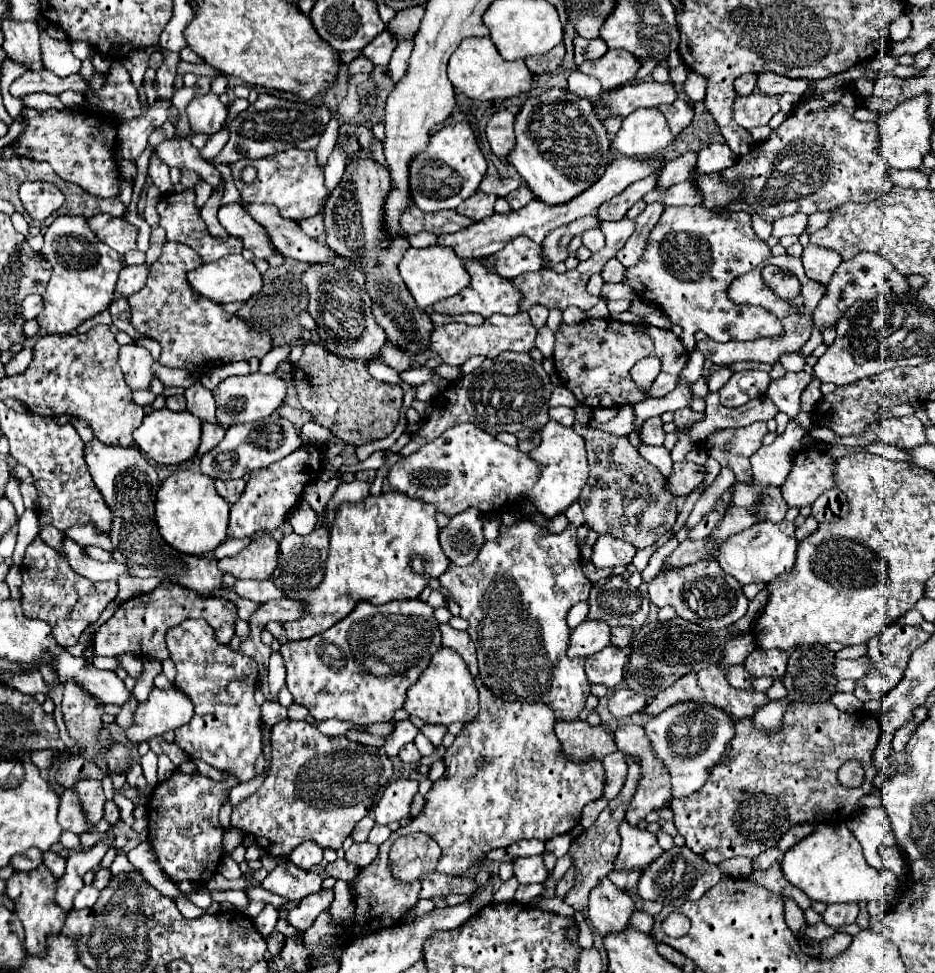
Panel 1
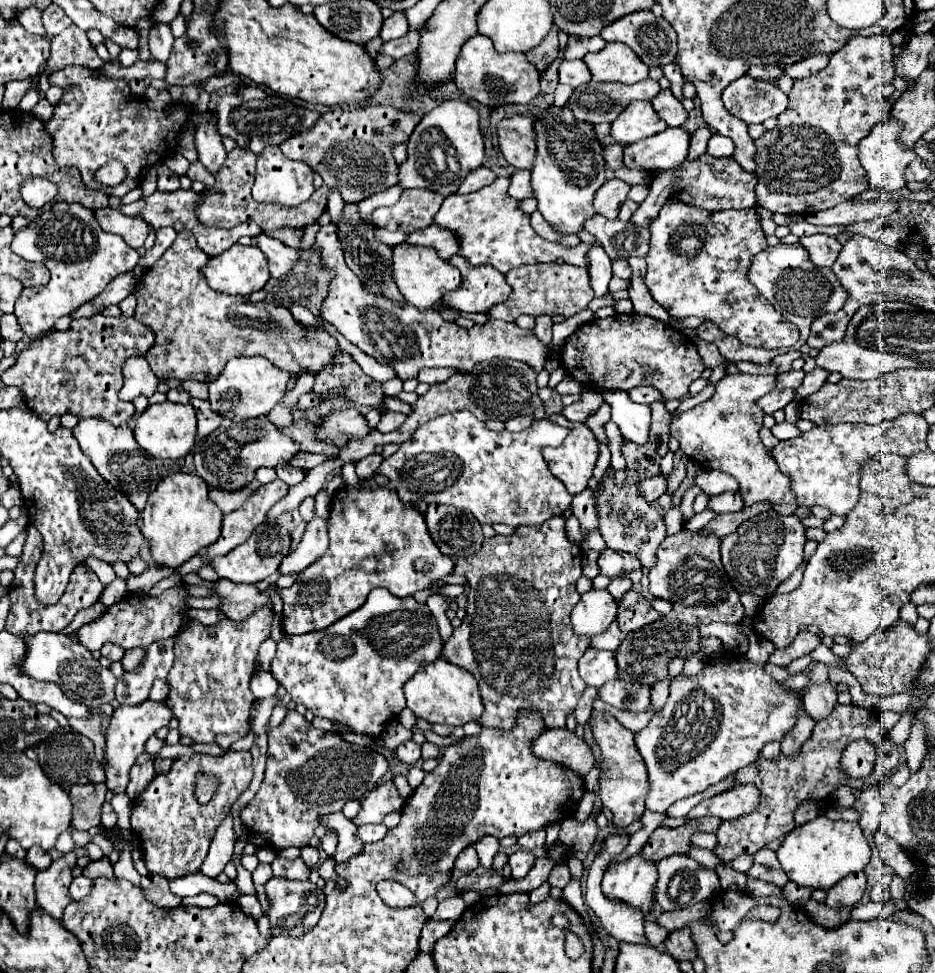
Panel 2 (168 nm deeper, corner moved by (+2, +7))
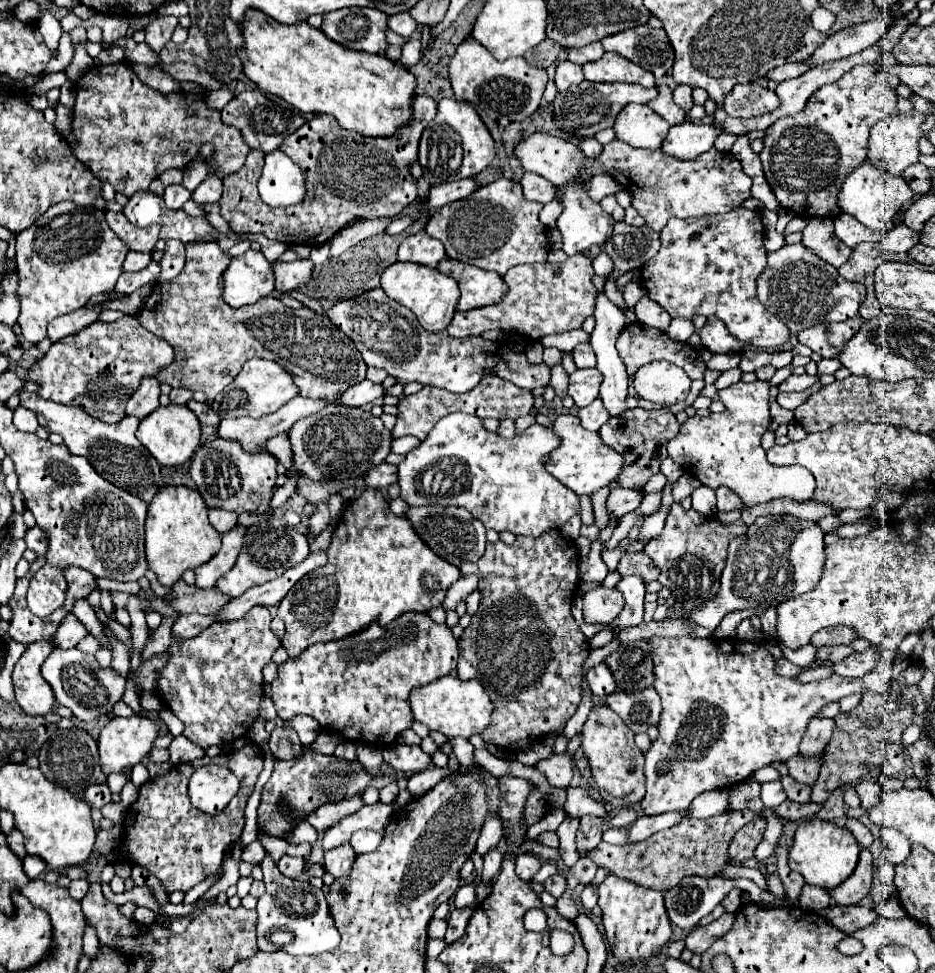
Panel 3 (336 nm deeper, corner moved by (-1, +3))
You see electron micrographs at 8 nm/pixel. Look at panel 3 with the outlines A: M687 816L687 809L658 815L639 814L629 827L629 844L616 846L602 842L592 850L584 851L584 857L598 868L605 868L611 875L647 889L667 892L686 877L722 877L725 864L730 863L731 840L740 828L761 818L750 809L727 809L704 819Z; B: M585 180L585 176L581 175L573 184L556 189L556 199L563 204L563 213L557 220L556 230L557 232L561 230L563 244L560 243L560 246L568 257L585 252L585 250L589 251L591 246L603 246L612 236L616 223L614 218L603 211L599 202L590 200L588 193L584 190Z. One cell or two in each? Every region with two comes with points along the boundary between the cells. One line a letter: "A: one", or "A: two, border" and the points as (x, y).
A: two, border (686, 816), (683, 821), (669, 828), (659, 830), (641, 841), (630, 843)
B: one

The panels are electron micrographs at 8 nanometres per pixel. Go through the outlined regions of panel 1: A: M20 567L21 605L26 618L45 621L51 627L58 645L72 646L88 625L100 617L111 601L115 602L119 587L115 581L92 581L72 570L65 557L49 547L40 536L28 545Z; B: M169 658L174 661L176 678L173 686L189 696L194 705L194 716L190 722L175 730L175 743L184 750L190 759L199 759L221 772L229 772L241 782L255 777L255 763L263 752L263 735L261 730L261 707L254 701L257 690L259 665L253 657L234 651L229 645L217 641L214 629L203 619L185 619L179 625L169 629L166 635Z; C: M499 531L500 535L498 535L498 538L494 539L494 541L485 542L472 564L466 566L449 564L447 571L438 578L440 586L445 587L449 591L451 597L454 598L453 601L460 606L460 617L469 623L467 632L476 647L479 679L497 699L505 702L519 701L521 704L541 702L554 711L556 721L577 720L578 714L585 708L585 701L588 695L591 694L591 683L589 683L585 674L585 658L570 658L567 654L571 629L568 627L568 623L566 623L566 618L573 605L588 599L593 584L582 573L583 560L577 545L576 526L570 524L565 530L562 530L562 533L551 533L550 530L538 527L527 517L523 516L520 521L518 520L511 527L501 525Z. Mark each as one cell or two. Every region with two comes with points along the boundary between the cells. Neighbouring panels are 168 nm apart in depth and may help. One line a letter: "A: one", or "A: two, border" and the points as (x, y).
A: one
B: one
C: one

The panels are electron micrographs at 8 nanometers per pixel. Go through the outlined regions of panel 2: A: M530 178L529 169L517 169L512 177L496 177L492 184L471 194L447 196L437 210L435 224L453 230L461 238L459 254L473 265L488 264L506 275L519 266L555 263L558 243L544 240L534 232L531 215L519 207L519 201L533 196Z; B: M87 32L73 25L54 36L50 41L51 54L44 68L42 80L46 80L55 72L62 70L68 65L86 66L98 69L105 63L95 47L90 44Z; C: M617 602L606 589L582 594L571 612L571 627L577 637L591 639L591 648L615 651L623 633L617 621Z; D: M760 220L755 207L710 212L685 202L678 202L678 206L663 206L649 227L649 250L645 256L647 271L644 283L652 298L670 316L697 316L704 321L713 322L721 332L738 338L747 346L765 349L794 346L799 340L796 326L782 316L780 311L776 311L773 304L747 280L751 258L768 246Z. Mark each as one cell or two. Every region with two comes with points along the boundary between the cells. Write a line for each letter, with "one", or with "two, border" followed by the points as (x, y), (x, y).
A: two, border (509, 178), (507, 195), (518, 201)
B: one
C: two, border (614, 621), (604, 631), (596, 634), (591, 639)
D: one

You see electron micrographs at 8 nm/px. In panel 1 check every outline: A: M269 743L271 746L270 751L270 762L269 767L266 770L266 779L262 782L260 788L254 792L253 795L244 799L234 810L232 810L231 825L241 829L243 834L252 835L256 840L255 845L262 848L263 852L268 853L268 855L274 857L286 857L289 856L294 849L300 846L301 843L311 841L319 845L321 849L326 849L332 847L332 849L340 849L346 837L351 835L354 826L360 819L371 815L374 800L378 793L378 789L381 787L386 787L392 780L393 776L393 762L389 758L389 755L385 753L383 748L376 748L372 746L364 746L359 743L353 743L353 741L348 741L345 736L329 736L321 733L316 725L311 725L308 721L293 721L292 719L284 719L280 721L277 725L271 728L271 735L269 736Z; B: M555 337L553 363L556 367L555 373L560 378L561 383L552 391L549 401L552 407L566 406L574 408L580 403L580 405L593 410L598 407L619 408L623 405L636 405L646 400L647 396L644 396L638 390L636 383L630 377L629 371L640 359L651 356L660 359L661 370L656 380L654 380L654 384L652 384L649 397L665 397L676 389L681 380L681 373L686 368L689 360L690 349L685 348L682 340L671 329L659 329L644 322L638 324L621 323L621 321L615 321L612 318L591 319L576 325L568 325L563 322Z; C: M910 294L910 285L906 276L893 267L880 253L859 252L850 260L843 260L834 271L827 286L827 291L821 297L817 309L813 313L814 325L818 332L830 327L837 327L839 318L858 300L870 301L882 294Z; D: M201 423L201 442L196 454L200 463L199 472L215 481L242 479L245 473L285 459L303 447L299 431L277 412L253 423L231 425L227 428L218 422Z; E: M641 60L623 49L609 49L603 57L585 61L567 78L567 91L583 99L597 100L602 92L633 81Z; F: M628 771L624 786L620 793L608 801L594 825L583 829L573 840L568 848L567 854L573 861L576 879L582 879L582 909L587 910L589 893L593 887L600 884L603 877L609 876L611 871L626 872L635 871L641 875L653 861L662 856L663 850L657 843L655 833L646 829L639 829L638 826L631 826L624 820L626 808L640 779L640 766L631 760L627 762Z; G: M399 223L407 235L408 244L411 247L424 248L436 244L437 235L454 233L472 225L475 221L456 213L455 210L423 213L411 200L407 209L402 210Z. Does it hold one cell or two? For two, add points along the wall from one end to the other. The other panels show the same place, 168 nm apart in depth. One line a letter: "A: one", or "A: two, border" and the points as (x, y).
A: one
B: two, border (560, 384), (563, 384), (579, 402)
C: one
D: two, border (226, 428), (223, 437), (197, 459)
E: two, border (577, 68), (585, 74), (590, 74), (597, 78), (602, 91)
F: two, border (622, 819), (617, 827), (620, 844), (617, 856), (613, 861), (613, 870)
G: two, border (407, 236), (420, 231), (431, 232), (436, 236)

